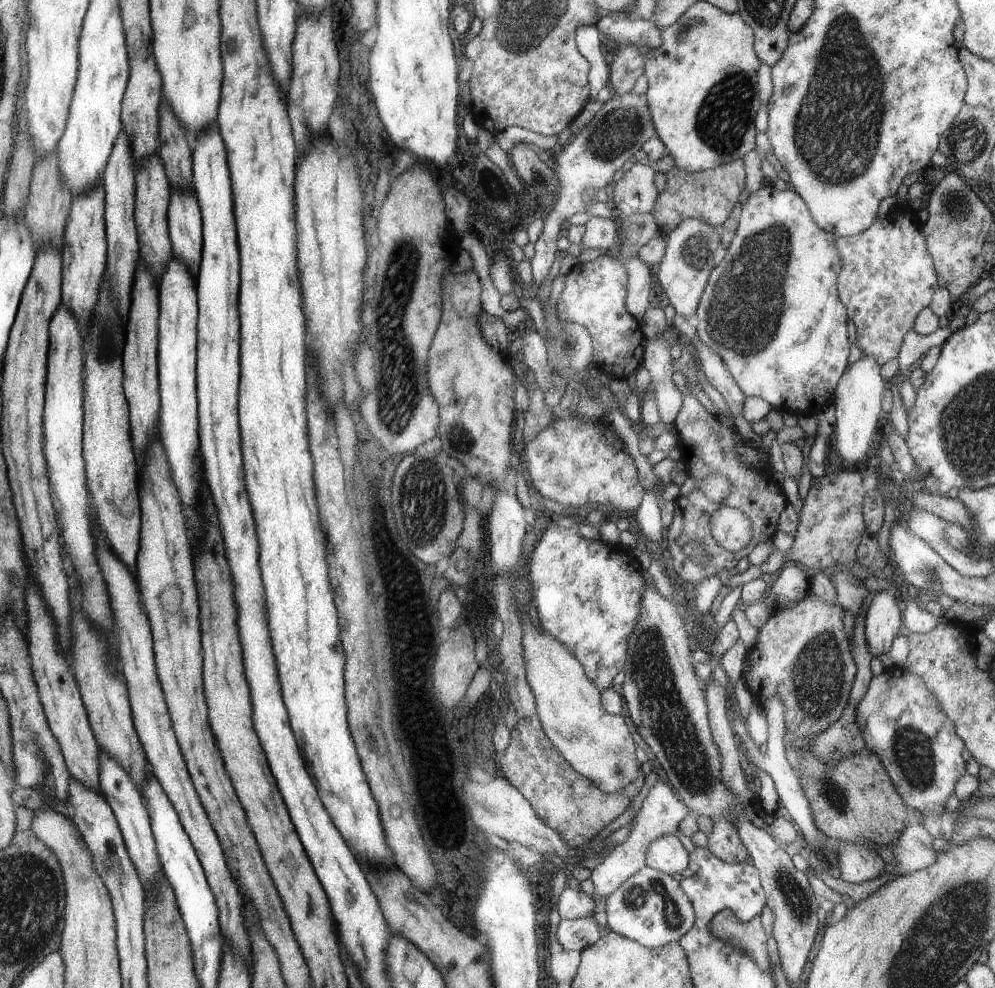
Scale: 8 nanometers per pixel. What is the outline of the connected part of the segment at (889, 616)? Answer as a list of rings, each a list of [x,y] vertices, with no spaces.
[[[885,591],[873,594],[863,618],[866,648],[872,658],[887,653],[901,626],[901,612]]]

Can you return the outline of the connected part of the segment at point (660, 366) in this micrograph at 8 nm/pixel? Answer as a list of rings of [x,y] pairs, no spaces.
[[[665,335],[647,341],[640,366],[645,367],[650,374],[650,388],[659,412],[659,420],[663,424],[672,425],[682,399],[671,381],[674,358],[669,345],[671,346],[672,342]]]

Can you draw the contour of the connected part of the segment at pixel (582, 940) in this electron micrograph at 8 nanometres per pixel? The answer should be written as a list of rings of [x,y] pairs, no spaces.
[[[593,916],[579,917],[576,919],[557,920],[558,924],[554,926],[556,942],[563,950],[577,951],[579,954],[588,946],[591,946],[601,935],[608,932],[608,929],[599,930],[597,921]]]

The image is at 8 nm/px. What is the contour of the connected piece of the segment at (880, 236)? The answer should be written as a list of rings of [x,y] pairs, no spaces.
[[[893,208],[885,218],[875,220],[866,231],[849,237],[835,237],[841,262],[838,275],[839,300],[843,300],[847,316],[855,325],[854,347],[861,350],[862,356],[873,356],[877,364],[897,358],[903,336],[913,331],[915,316],[928,307],[933,292],[938,288],[934,262],[926,250],[926,238],[921,230],[922,217],[919,214],[915,220],[915,216],[905,212],[905,208]]]

